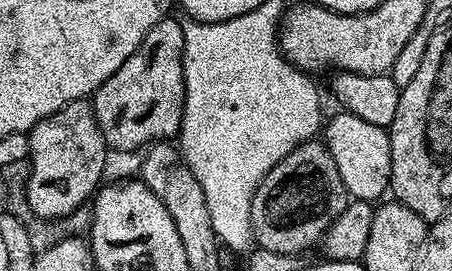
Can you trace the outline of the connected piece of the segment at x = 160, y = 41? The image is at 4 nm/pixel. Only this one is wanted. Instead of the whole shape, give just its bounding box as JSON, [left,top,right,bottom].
[94,17,185,153]

